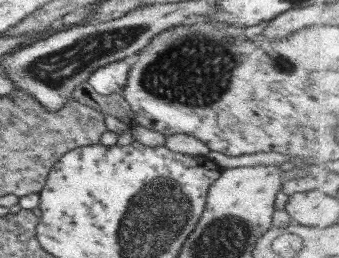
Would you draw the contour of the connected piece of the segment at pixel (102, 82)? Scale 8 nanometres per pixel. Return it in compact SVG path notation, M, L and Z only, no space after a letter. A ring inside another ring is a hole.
M121 59L91 71L86 81L97 94L111 97L114 90L124 86L126 74L125 60Z

